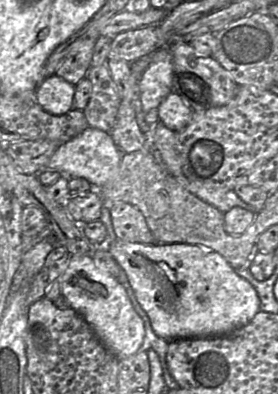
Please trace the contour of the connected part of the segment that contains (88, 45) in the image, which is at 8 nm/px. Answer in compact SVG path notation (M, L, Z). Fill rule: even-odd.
M82 38L75 42L54 74L76 86L87 75L94 46L94 39Z

